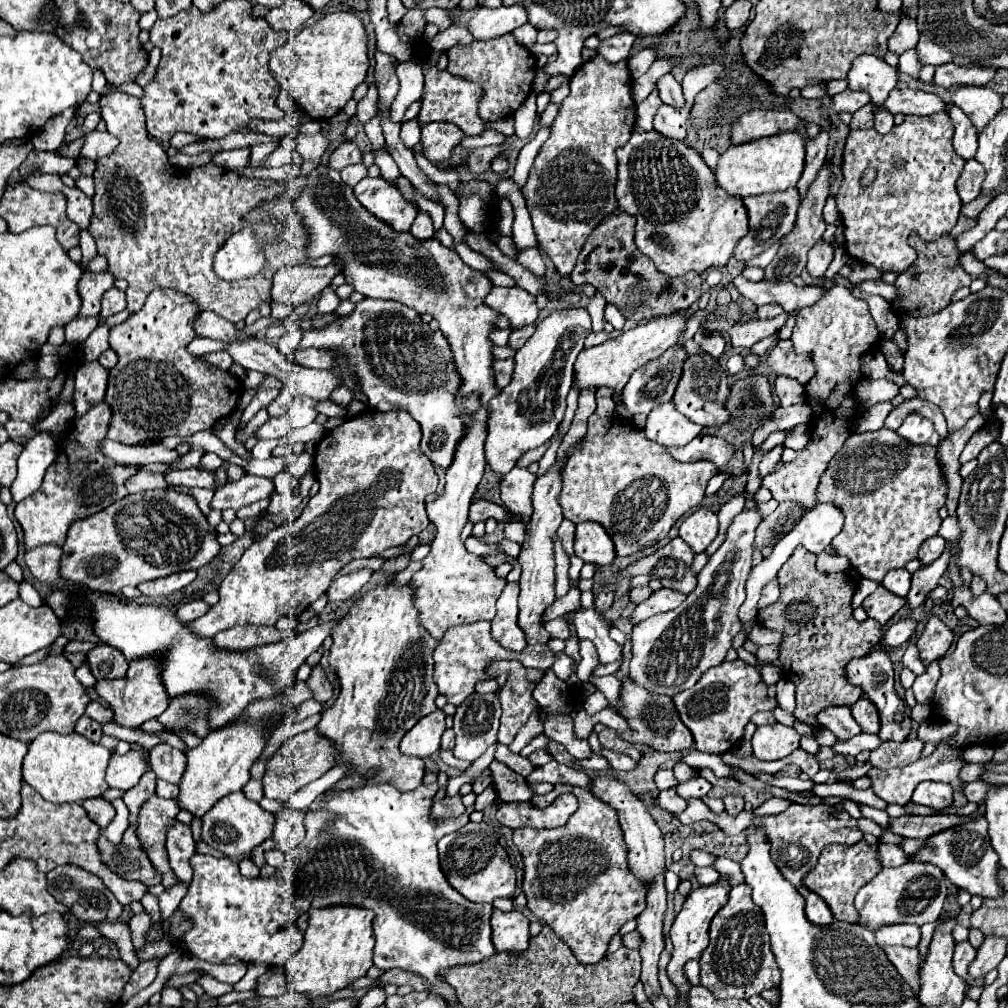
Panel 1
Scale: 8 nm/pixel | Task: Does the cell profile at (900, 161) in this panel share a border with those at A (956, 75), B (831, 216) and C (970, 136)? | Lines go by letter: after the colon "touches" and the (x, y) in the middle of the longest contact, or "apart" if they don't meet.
A: apart
B: touches (838, 211)
C: touches (951, 138)

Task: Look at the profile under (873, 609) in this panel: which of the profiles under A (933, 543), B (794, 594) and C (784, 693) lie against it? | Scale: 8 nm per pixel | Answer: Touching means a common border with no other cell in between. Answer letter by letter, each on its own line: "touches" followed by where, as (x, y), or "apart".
A: apart
B: touches (877, 621)
C: apart

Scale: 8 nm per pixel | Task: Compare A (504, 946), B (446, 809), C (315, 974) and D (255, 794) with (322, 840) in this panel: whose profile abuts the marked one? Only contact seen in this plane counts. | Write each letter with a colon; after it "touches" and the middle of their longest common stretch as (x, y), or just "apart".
A: touches (490, 931)
B: touches (442, 818)
C: touches (361, 908)
D: apart

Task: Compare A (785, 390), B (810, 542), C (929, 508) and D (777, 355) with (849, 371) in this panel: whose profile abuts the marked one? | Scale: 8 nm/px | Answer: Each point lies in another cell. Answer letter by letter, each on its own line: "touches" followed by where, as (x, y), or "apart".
A: touches (804, 393)
B: touches (811, 509)
C: touches (827, 467)
D: touches (809, 356)

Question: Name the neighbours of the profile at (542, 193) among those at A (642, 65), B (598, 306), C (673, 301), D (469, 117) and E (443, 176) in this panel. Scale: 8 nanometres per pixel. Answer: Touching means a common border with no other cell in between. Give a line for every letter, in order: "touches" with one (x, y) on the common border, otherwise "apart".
A: touches (628, 70)
B: apart
C: touches (587, 237)
D: apart
E: apart

